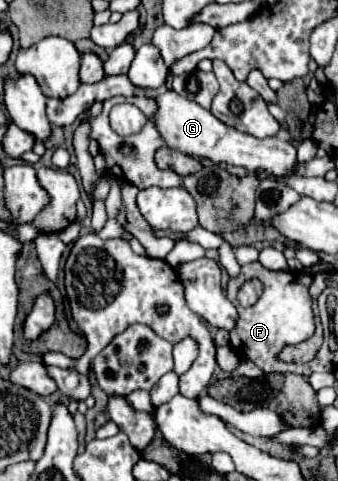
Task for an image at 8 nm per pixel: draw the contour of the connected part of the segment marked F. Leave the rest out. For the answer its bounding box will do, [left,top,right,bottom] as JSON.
[227,263,315,373]

